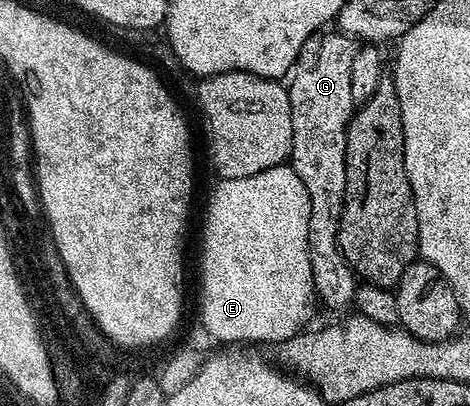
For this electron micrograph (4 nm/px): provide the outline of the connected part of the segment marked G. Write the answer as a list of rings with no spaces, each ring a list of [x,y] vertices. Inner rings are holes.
[[[318,31],[309,36],[299,51],[287,81],[291,99],[293,170],[303,179],[311,203],[309,254],[316,300],[329,309],[345,309],[354,304],[358,278],[347,264],[337,242],[341,212],[347,187],[347,127],[355,112],[351,99],[351,71],[359,48],[354,38],[340,31]],[[293,77],[293,78],[292,78]],[[290,80],[290,81],[289,81]]]

